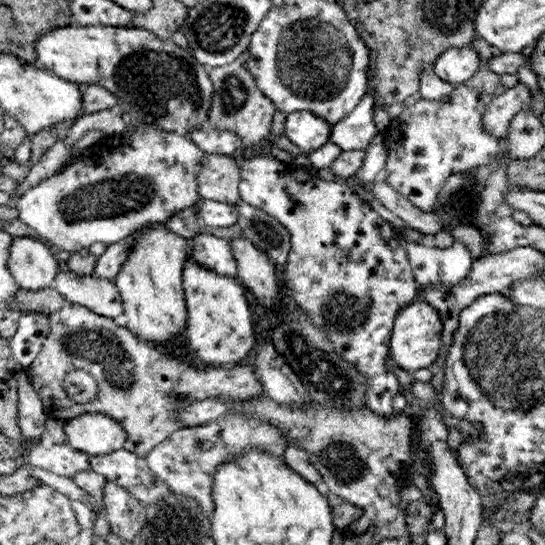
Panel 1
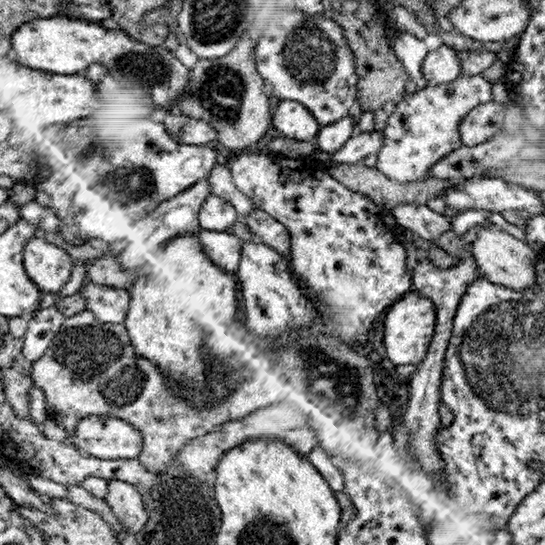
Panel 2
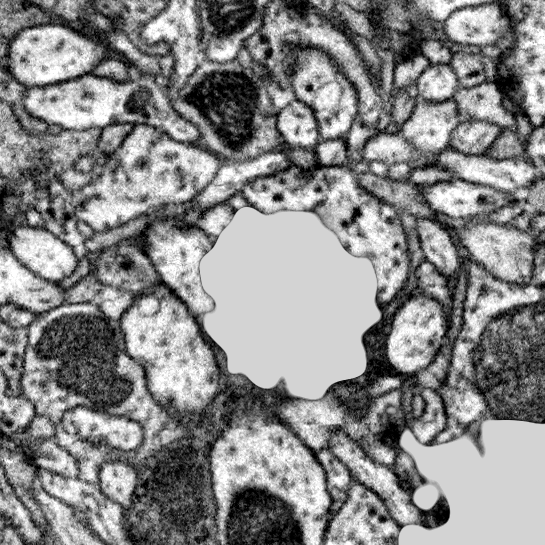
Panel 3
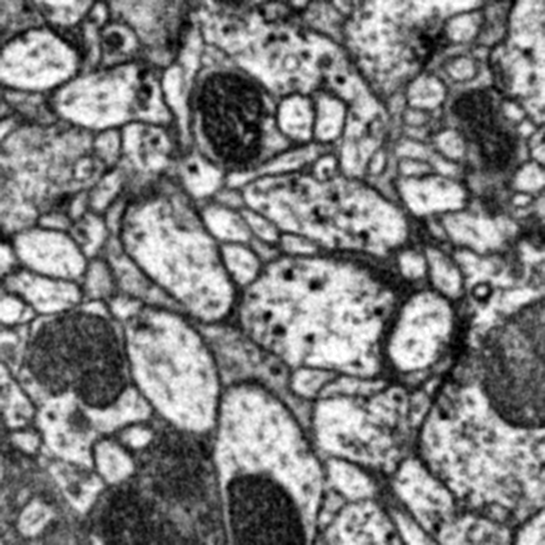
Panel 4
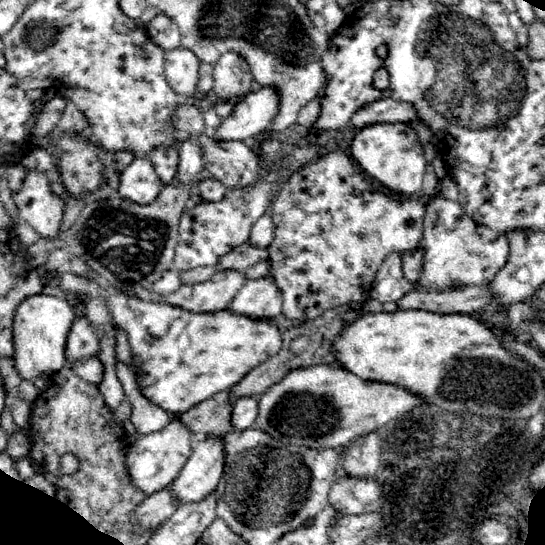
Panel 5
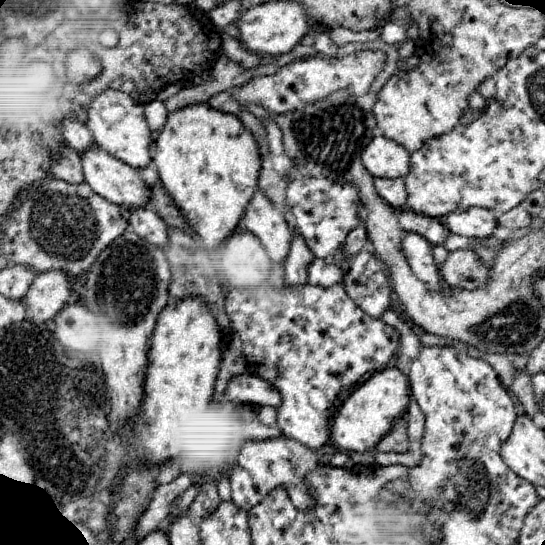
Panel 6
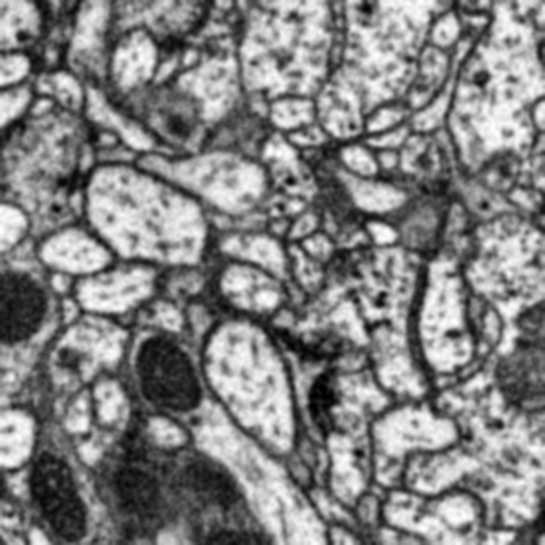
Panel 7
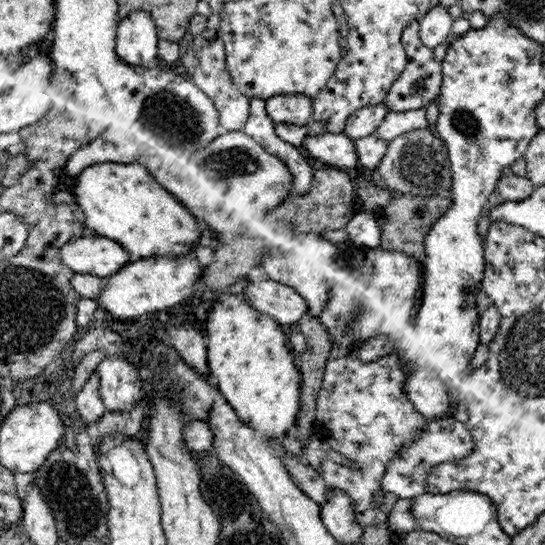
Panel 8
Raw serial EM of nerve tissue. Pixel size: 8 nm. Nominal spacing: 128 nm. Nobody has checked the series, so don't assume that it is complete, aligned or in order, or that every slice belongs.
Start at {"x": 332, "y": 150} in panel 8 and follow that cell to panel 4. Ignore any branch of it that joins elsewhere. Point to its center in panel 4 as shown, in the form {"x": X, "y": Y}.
{"x": 431, "y": 195}

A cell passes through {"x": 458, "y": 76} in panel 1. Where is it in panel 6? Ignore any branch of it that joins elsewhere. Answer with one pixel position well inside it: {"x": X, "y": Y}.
{"x": 476, "y": 223}

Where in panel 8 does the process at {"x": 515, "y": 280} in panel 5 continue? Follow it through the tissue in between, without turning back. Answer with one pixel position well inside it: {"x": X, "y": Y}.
{"x": 469, "y": 520}

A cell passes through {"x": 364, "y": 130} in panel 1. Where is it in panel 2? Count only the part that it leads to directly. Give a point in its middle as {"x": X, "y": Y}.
{"x": 331, "y": 138}

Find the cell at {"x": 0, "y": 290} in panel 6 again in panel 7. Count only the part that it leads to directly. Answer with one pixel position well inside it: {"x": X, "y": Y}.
{"x": 79, "y": 421}

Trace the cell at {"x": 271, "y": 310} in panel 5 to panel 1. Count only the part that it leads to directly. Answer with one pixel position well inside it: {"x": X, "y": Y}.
{"x": 214, "y": 254}

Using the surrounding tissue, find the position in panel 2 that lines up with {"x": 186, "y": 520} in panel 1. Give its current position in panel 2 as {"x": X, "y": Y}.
{"x": 192, "y": 526}

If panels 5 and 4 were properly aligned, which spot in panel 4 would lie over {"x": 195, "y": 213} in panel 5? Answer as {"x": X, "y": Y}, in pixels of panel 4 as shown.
{"x": 292, "y": 177}

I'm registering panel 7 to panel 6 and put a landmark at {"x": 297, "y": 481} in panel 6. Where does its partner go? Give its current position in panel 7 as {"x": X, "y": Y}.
{"x": 418, "y": 424}

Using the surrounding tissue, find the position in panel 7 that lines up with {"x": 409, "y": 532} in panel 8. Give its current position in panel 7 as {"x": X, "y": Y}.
{"x": 403, "y": 528}

